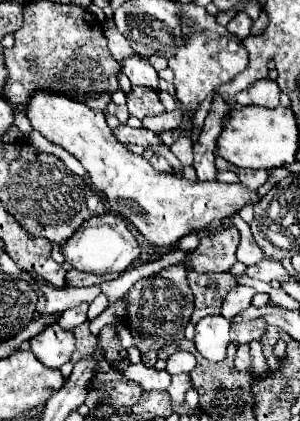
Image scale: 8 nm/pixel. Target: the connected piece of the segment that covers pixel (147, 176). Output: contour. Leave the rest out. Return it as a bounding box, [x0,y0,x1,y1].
[28,89,260,247]

